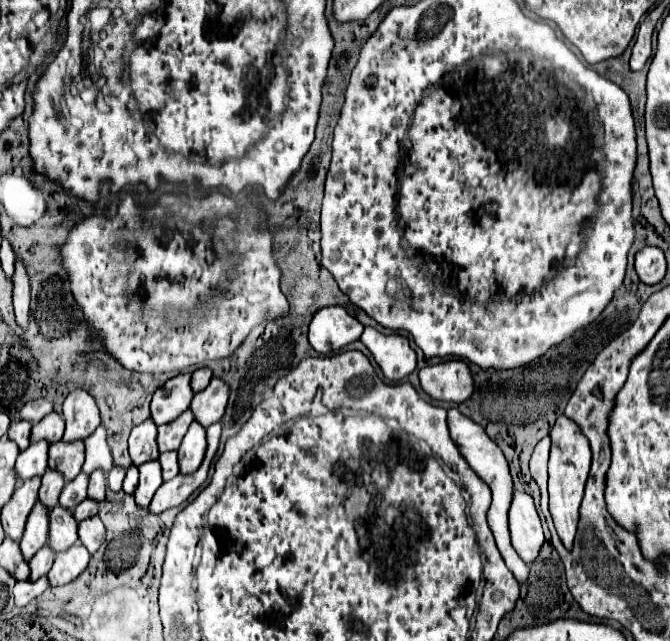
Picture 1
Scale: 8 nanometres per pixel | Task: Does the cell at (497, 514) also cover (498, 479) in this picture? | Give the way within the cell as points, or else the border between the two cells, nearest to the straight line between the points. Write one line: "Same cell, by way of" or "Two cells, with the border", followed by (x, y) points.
Same cell, by way of (501, 497)

